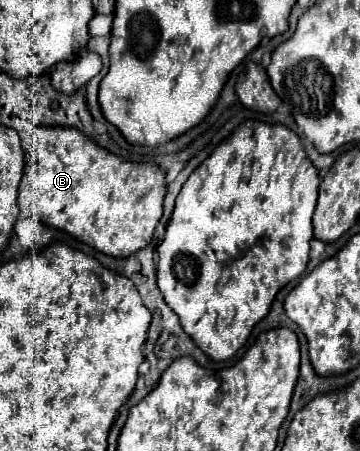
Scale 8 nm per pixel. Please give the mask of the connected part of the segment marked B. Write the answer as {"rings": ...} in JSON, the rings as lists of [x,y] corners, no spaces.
{"rings":[[[34,127],[28,137],[22,137],[22,145],[26,151],[26,167],[18,191],[20,217],[40,215],[44,225],[62,229],[110,257],[128,257],[150,243],[154,227],[162,217],[162,201],[166,195],[164,169],[156,163],[126,161],[74,127]]]}

